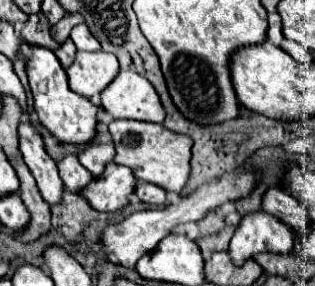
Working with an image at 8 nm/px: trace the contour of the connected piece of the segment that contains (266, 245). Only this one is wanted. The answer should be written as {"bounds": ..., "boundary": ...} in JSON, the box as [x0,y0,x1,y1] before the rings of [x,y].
{"bounds":[227,212,295,266],"boundary":[[[267,212],[247,214],[237,226],[227,248],[231,262],[241,266],[259,252],[287,254],[295,246],[295,232]]]}

